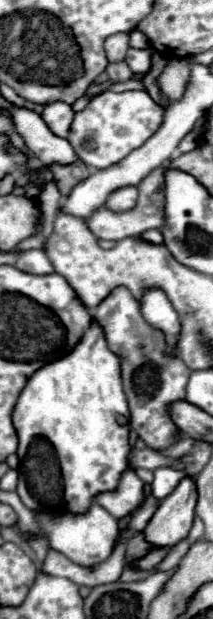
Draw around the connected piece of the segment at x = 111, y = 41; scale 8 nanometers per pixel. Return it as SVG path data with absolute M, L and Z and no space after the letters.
M114 34L110 38L106 38L104 42L104 50L106 50L106 58L110 64L114 62L122 62L126 58L126 50L130 48L128 44L128 34Z

